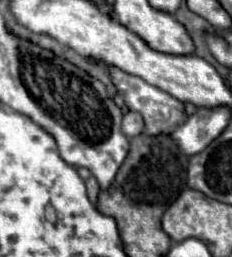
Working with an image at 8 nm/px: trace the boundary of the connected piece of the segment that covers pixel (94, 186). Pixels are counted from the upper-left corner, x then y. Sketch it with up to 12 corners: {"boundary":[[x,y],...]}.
{"boundary":[[79,169],[79,175],[87,183],[89,201],[95,203],[99,195],[97,179],[87,171]]}

